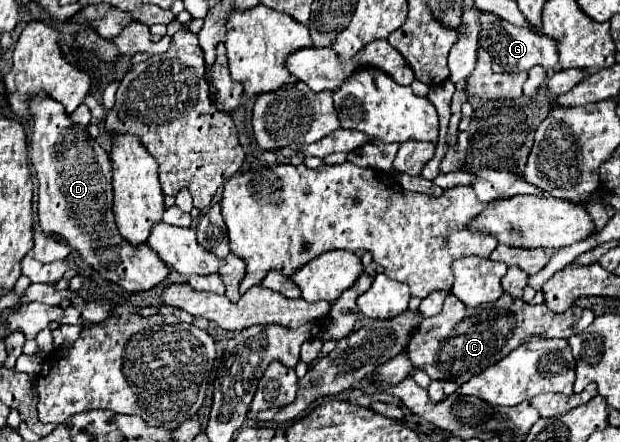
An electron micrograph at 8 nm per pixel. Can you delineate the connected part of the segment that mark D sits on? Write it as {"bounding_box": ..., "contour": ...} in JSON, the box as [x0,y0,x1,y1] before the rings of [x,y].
{"bounding_box":[30,94,170,292],"contour":[[[40,94],[38,98],[30,100],[30,110],[34,114],[34,134],[32,134],[32,168],[38,178],[38,220],[44,232],[52,232],[66,240],[70,246],[74,246],[82,260],[90,264],[102,278],[120,284],[126,292],[146,292],[158,284],[164,284],[168,280],[170,268],[154,254],[154,250],[148,248],[148,244],[142,244],[138,248],[130,246],[116,228],[114,214],[112,214],[112,162],[104,148],[90,138],[88,126],[74,124],[70,116],[66,114],[64,106],[50,96]]]}

